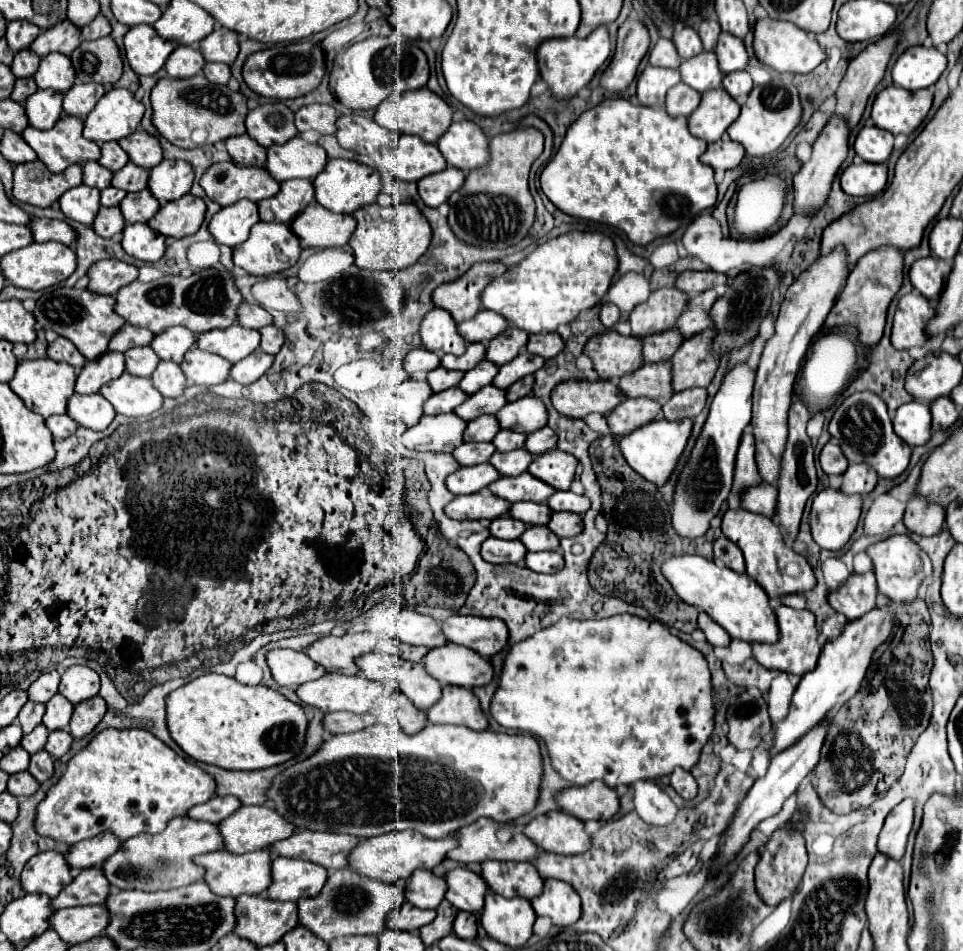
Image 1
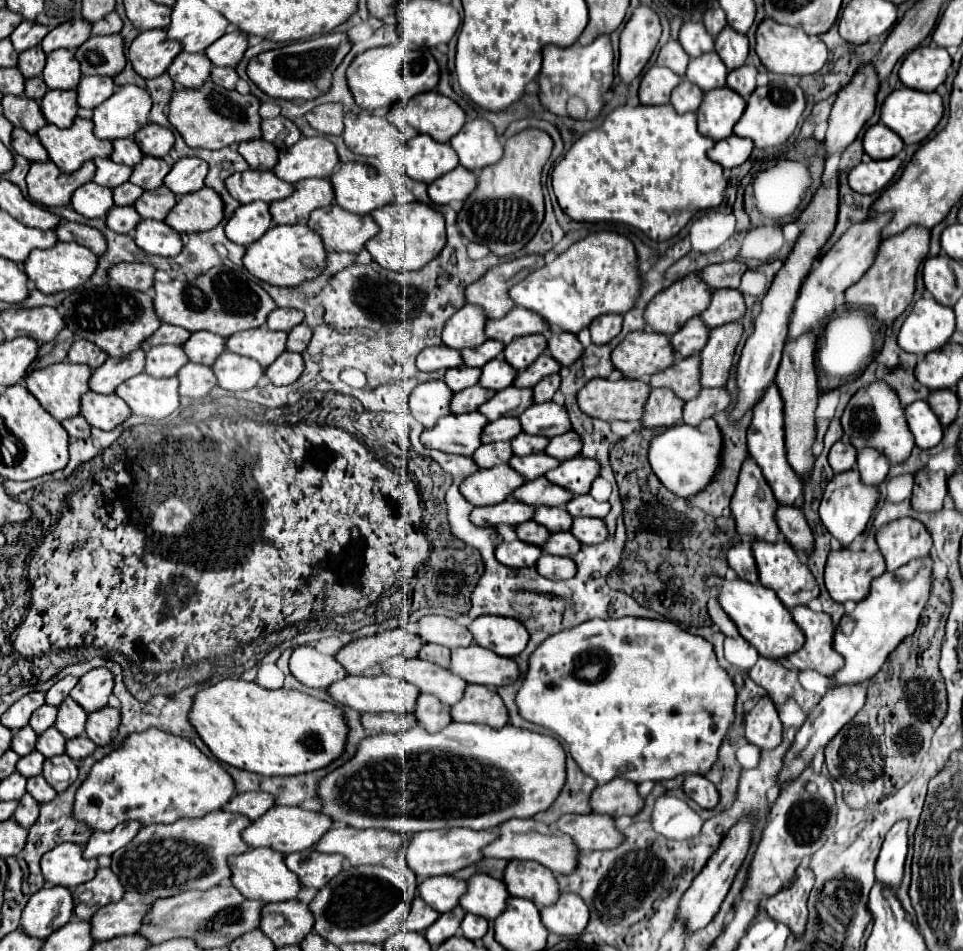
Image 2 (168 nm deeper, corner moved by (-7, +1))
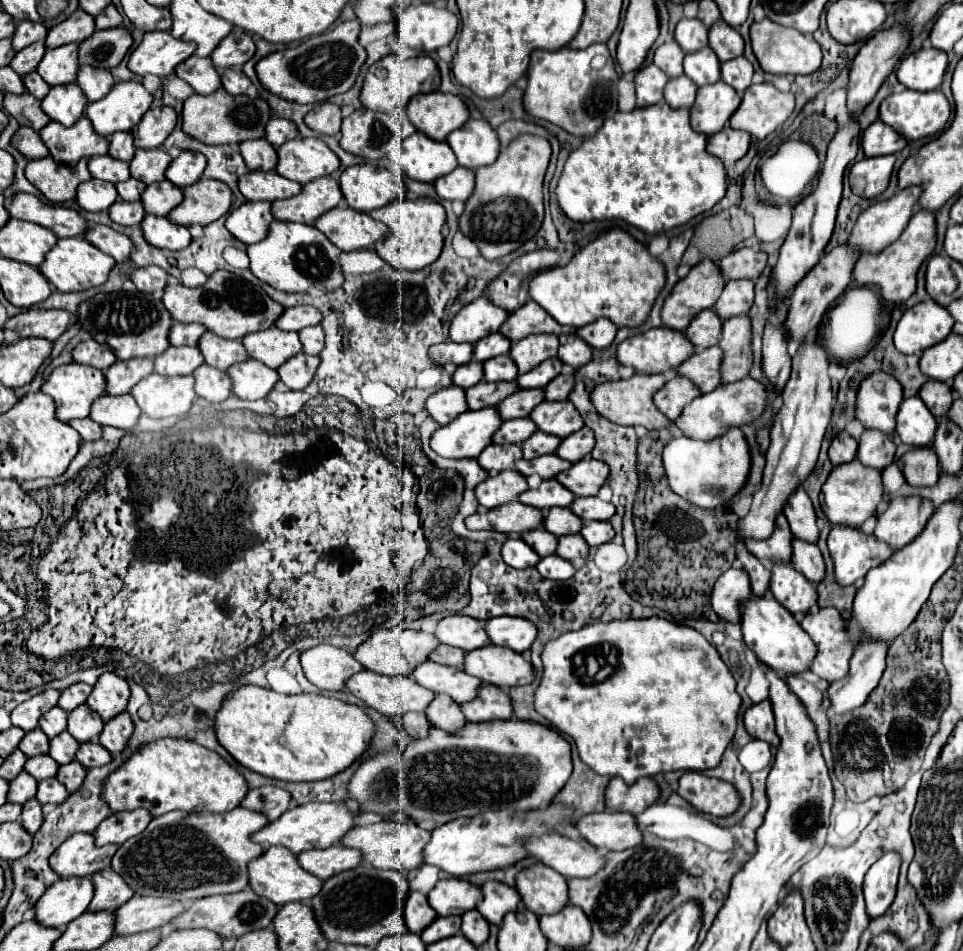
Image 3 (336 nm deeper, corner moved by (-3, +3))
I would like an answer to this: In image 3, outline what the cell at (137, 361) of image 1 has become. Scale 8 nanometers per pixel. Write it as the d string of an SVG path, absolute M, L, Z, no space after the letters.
M169 347L153 359L155 373L165 377L193 377L193 369L203 363L203 355L197 347Z

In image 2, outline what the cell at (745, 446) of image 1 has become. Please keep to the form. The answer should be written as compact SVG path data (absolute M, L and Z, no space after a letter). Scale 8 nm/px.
M749 457L741 469L737 491L731 499L731 513L737 521L737 533L743 539L763 539L767 543L775 543L779 539L779 527L775 521L775 511L777 511L777 499L775 499L771 487L767 485L765 477L761 475L759 465L755 465L753 459Z

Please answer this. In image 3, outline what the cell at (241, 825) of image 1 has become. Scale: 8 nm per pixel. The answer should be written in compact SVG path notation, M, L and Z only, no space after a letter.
M343 803L293 805L287 813L283 813L283 817L275 819L273 823L267 823L263 829L253 833L251 841L259 843L263 847L283 845L283 847L291 849L295 855L301 851L307 851L307 849L323 849L323 847L335 845L347 833L347 829L353 827L353 817L355 817L355 813L351 813L351 809Z

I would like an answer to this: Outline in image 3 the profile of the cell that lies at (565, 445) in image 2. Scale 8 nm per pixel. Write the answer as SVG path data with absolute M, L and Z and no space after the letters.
M583 427L583 429L571 433L569 437L565 437L561 441L559 449L555 451L555 455L563 457L565 461L575 463L575 461L581 461L585 455L589 455L591 449L593 449L593 445L595 445L593 431L589 427Z

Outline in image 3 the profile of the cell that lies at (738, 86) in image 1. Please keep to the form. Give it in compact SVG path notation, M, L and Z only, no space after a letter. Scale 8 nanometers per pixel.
M737 57L721 65L721 79L731 85L739 95L743 95L745 89L751 85L751 77L753 65L745 57Z

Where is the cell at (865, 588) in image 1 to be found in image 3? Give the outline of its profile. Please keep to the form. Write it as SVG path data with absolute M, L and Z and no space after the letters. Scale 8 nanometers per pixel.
M835 525L831 529L827 547L835 567L835 581L841 587L857 583L869 569L879 567L893 555L891 547L877 541L873 535L865 535L843 525Z

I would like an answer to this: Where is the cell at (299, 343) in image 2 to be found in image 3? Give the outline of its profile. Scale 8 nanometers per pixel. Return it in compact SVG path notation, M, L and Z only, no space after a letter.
M319 325L299 331L299 339L303 345L303 353L307 355L317 355L323 349L323 329Z

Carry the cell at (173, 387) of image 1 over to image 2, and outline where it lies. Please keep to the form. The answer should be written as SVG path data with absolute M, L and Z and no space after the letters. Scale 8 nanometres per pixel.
M187 363L187 367L183 367L183 371L179 371L177 377L181 381L179 393L191 399L205 399L211 393L211 389L217 387L217 377L207 365Z

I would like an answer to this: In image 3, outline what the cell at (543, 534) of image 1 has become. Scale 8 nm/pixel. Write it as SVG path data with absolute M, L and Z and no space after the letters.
M579 533L575 535L563 535L559 537L557 543L557 555L567 559L567 561L575 561L575 559L583 559L589 551L589 545L583 541L583 537Z

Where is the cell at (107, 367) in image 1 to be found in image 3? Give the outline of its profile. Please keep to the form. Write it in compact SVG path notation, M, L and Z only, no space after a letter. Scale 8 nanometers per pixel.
M135 357L131 361L115 361L105 371L105 393L107 395L125 395L135 383L147 377L153 371L153 361L145 357Z

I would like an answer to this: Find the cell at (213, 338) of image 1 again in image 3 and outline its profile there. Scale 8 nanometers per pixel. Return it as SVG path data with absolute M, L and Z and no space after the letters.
M277 327L263 329L259 333L249 333L241 339L249 357L277 369L283 361L301 351L301 341L295 331L281 331Z

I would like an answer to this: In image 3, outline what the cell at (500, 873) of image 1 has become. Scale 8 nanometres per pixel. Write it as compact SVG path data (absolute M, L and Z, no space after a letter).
M543 863L521 869L515 877L515 889L521 901L535 915L557 913L567 903L567 881Z

